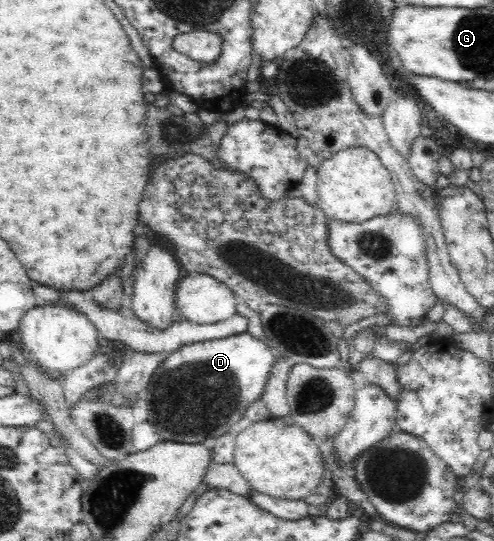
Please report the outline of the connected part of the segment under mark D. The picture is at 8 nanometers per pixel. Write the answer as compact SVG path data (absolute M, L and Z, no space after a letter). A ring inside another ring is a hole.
M248 332L181 346L177 352L166 354L155 370L149 420L164 441L211 442L229 432L248 405L262 398L277 357L267 342Z

